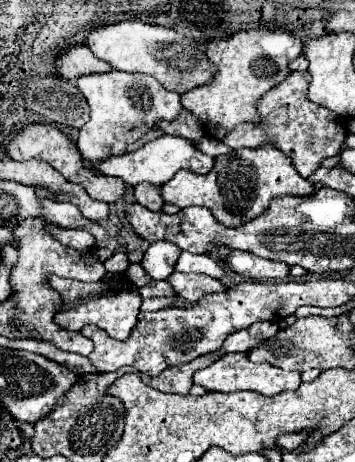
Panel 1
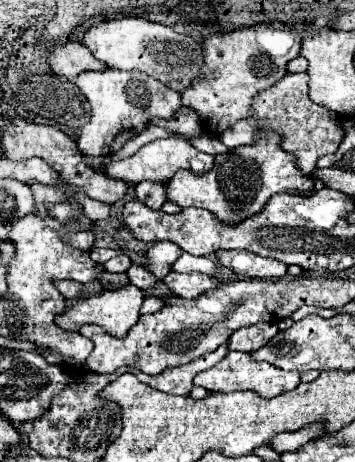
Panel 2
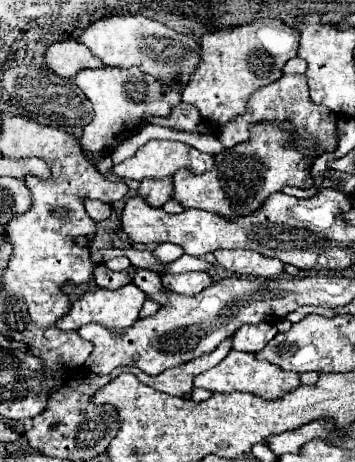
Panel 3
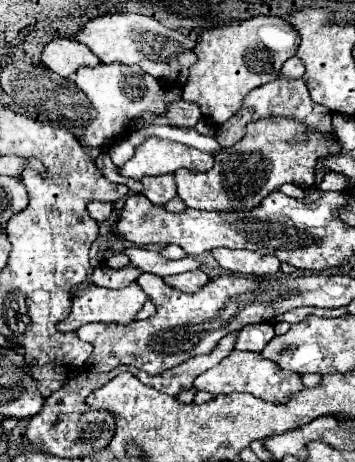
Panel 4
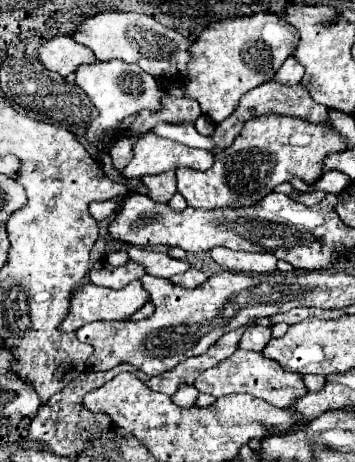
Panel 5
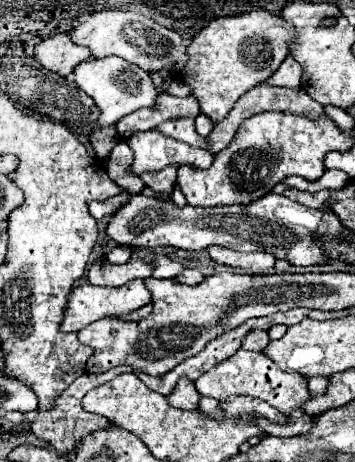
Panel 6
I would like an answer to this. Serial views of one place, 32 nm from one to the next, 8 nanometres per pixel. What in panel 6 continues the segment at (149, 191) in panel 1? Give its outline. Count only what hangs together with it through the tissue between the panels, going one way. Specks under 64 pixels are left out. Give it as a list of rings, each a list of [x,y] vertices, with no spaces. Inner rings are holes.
[[[166,166],[160,172],[144,172],[140,178],[148,188],[152,188],[154,192],[162,194],[162,198],[166,198],[166,194],[172,194],[172,184],[176,182],[178,168],[180,166]]]

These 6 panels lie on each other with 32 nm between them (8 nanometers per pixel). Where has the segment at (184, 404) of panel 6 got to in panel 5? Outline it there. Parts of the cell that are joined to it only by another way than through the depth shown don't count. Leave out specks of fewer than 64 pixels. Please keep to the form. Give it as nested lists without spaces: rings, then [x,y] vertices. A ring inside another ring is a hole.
[[[180,384],[178,390],[170,396],[170,400],[174,404],[178,404],[180,408],[192,408],[196,406],[196,398],[198,398],[198,390],[194,386],[188,386],[188,384]]]

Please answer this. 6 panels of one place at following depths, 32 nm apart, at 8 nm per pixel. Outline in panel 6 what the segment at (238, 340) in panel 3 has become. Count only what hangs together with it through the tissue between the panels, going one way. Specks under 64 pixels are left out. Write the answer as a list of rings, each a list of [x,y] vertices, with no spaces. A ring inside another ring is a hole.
[[[250,332],[246,338],[244,338],[244,344],[242,348],[244,350],[264,350],[268,344],[268,332]]]

